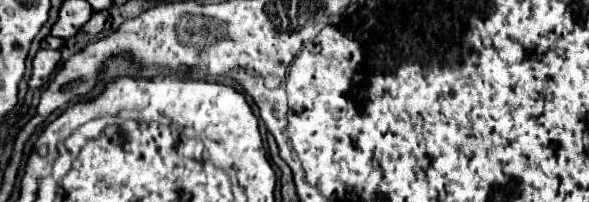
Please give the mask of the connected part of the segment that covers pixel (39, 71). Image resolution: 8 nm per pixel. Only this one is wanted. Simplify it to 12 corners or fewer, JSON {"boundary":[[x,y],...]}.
{"boundary":[[41,49],[33,59],[31,89],[41,89],[61,61],[61,51]]}

